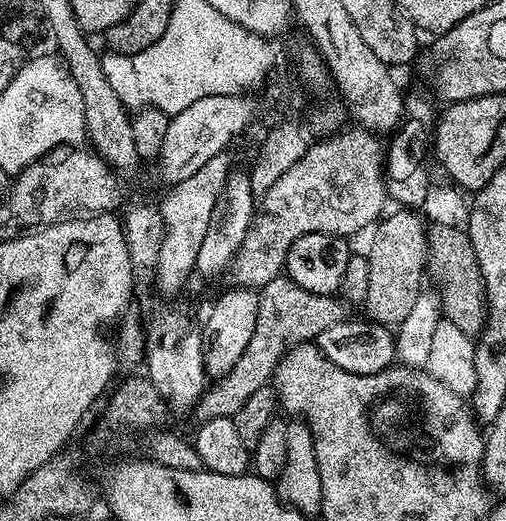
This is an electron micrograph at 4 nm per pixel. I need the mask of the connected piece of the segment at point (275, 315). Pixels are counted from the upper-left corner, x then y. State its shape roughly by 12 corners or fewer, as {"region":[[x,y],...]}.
{"region":[[286,275],[259,293],[249,347],[199,398],[235,418],[294,345],[346,318],[344,302]]}

